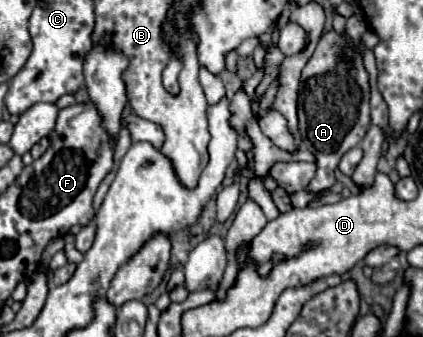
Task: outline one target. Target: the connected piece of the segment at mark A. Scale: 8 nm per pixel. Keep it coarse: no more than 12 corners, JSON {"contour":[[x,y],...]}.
{"contour":[[366,24],[320,38],[300,76],[312,192],[334,184],[370,126]]}

